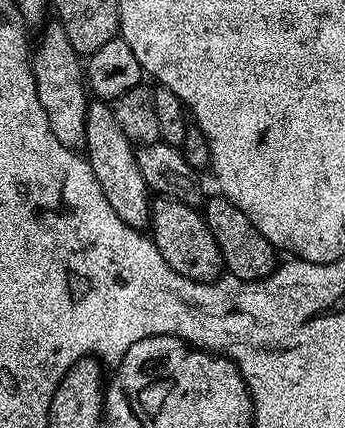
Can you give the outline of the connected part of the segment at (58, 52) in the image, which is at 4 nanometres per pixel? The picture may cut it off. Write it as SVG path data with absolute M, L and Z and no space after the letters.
M57 20L50 21L45 23L46 31L43 32L38 46L36 42L32 50L36 96L40 96L40 106L48 116L48 124L52 124L52 132L56 132L56 140L60 140L60 144L64 144L70 150L81 151L86 145L88 105L84 62L74 51L72 44L68 44L68 36L64 32L62 23Z

